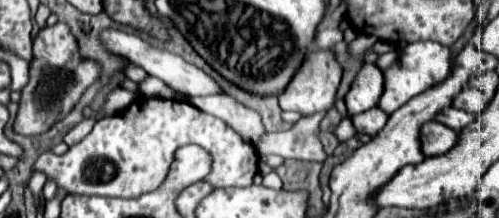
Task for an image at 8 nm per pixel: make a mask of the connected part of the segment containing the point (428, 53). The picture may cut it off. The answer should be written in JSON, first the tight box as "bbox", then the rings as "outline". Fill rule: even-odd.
{"bbox":[378,41,450,115],"outline":[[[416,41],[408,43],[404,49],[398,51],[398,59],[394,67],[384,71],[384,91],[382,99],[378,101],[378,107],[386,111],[388,115],[400,109],[404,103],[408,103],[412,97],[424,93],[426,89],[434,87],[436,83],[444,81],[450,71],[450,49],[436,43],[436,41]]]}

